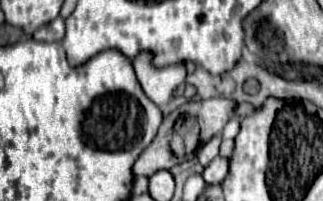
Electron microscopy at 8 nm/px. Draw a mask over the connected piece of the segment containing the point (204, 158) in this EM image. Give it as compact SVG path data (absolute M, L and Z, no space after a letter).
M214 136L212 140L208 140L208 142L198 150L198 162L200 162L202 166L208 166L208 164L218 156L220 142L222 142L222 138L220 138L220 136Z

